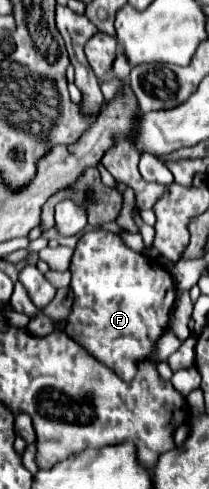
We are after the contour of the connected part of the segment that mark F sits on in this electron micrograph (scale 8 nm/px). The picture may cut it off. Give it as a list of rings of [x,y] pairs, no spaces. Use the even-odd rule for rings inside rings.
[[[104,230],[86,232],[72,256],[70,288],[74,304],[64,332],[122,380],[132,380],[142,362],[156,360],[156,344],[166,334],[170,322],[174,302],[168,302],[166,308],[164,300],[166,294],[174,296],[176,288],[170,272],[162,274],[158,266],[162,266],[158,260],[144,258],[144,254],[130,250],[116,234]]]

